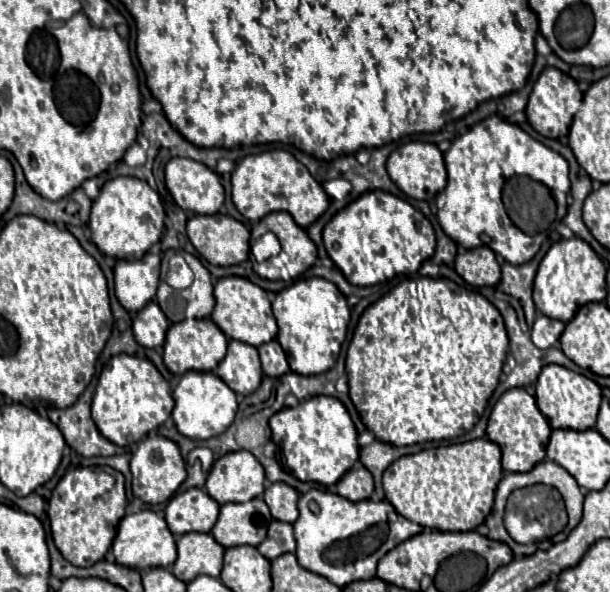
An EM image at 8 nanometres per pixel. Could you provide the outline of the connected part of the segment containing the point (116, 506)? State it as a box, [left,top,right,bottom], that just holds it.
[47,467,126,567]

